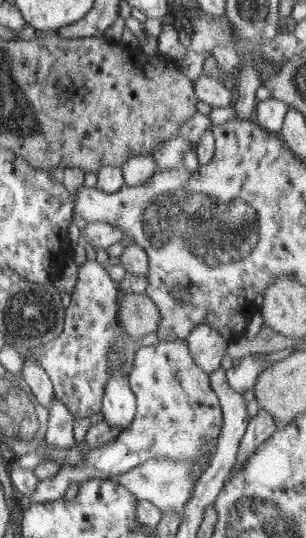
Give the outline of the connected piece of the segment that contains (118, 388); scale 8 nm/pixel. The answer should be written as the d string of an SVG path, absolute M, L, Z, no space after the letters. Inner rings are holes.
M116 370L106 382L102 398L101 412L112 427L118 426L121 431L132 423L137 403L130 387L129 376Z

